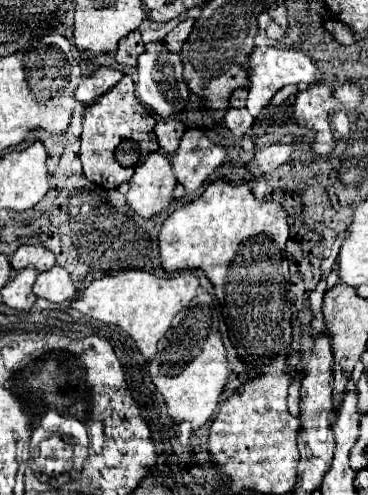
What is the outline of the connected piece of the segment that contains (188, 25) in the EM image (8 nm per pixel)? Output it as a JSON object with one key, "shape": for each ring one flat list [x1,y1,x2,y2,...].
{"shape":[[183,18,183,20,179,20,179,24,167,34,167,48,169,50,173,50,173,52,179,52,181,50,181,46,185,44,185,40,187,40,187,36,189,36,189,32,191,32,191,28,193,28,193,18]]}

